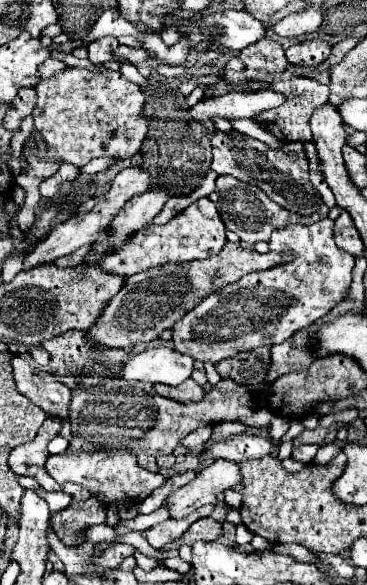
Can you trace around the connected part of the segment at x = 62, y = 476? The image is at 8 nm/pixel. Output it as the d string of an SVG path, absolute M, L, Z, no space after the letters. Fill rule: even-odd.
M65 450L61 454L49 456L45 462L47 474L59 482L73 482L83 488L87 488L95 498L99 498L105 506L137 506L141 504L155 488L159 488L165 478L161 474L153 474L143 470L137 464L137 456L131 452L121 452L121 454L111 454L111 452L71 452Z

